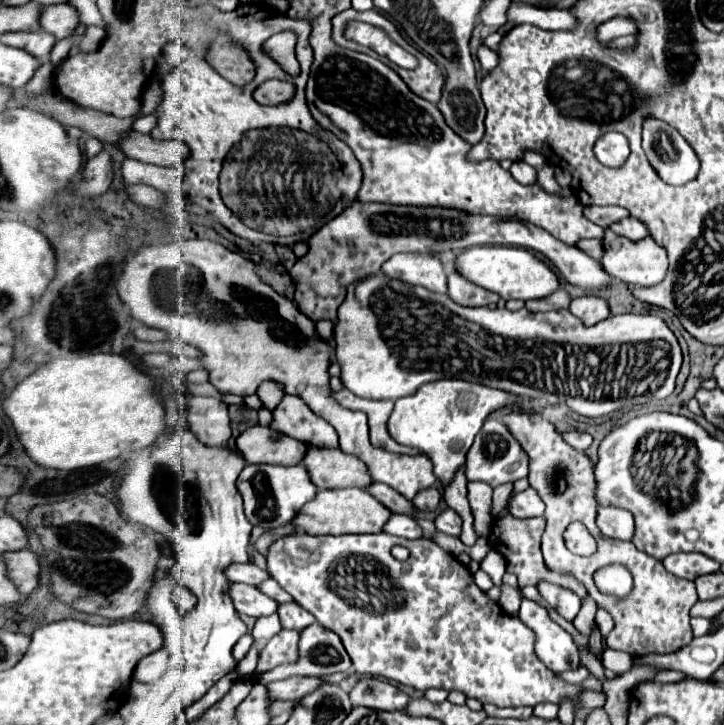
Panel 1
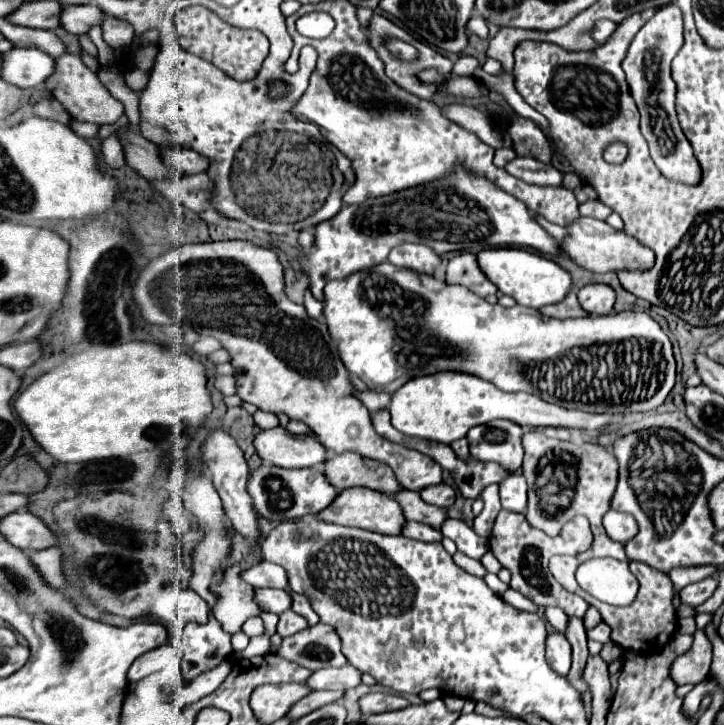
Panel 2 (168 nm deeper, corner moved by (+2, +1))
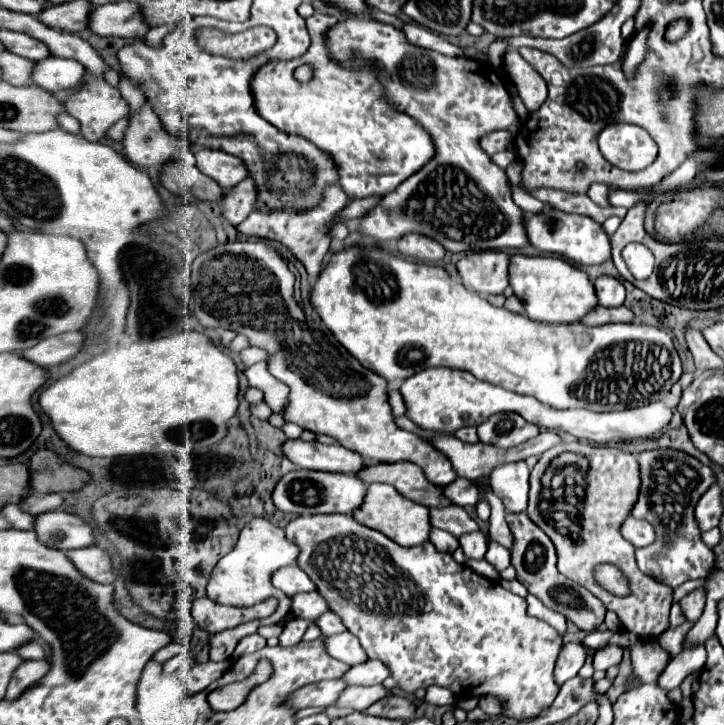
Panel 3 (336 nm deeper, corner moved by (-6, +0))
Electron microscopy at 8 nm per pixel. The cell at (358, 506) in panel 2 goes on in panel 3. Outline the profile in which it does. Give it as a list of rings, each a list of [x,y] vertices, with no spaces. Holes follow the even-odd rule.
[[[374,482],[368,486],[368,496],[366,496],[362,508],[358,512],[354,512],[352,516],[364,526],[384,532],[390,540],[396,540],[400,546],[416,546],[416,544],[428,542],[428,536],[432,530],[430,508],[408,500],[398,490],[394,490],[390,484],[380,484],[380,482]]]

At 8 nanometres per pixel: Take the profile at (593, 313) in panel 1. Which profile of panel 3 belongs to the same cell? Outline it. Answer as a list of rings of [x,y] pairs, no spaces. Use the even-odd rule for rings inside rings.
[[[600,276],[594,282],[600,306],[622,306],[624,304],[624,296],[626,290],[622,286],[622,282],[614,276]]]

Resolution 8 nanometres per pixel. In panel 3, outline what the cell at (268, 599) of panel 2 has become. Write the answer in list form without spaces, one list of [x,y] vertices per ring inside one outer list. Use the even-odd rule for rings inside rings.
[[[308,592],[308,594],[300,594],[300,596],[292,596],[292,614],[296,618],[304,618],[304,620],[318,620],[322,614],[330,612],[328,602],[318,594],[318,592]]]

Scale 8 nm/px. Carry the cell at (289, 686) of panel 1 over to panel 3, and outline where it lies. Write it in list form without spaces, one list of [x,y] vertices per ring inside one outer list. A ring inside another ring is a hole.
[[[368,660],[360,666],[352,666],[344,674],[344,680],[348,680],[348,684],[356,684],[356,686],[372,686],[372,684],[382,684],[388,676],[390,676],[390,668],[384,662]]]

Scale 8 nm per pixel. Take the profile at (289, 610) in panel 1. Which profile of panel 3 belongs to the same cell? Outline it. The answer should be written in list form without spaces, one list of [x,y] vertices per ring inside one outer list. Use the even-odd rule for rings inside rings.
[[[292,618],[286,626],[284,626],[284,630],[282,630],[282,634],[280,634],[280,646],[294,646],[294,644],[298,644],[300,640],[302,640],[302,636],[304,636],[304,632],[306,632],[306,628],[308,628],[308,620],[300,620],[300,618]]]

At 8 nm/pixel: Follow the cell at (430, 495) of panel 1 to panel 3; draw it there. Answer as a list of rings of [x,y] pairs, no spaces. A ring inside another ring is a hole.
[[[456,478],[452,484],[444,488],[444,494],[456,504],[456,506],[476,506],[480,500],[478,486],[472,480],[466,478]]]

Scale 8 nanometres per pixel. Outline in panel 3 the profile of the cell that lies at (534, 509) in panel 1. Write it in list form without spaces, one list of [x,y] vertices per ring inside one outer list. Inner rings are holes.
[[[524,460],[498,464],[490,474],[494,494],[502,500],[506,512],[524,512],[528,504],[530,470]]]

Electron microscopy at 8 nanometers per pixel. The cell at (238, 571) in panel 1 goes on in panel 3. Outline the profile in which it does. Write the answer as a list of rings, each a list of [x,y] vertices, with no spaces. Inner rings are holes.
[[[292,564],[288,568],[280,568],[280,572],[276,572],[276,576],[272,576],[272,584],[276,588],[280,588],[284,594],[288,596],[294,596],[294,594],[300,594],[300,592],[312,592],[316,590],[316,584],[308,578],[308,574]]]

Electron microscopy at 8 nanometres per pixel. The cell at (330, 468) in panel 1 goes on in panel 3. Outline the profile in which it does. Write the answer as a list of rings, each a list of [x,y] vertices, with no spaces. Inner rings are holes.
[[[396,462],[396,464],[372,464],[360,472],[360,478],[366,484],[372,482],[386,482],[392,484],[400,494],[408,496],[410,500],[428,506],[428,508],[444,508],[452,502],[444,496],[442,488],[436,488],[436,484],[428,482],[426,476],[422,476],[420,466],[410,462]],[[438,490],[440,490],[440,502],[438,502]]]

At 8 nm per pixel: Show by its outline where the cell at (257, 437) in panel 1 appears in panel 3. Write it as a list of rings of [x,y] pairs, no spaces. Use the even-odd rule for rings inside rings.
[[[288,440],[284,444],[284,454],[300,468],[308,470],[324,470],[324,472],[342,472],[342,474],[358,474],[366,468],[362,456],[352,452],[340,444],[328,446],[320,442],[304,442],[304,440]]]

